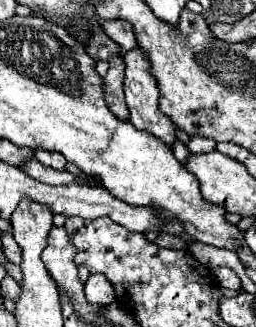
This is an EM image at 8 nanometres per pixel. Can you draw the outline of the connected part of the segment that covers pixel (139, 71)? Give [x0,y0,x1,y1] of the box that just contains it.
[123,46,175,146]

